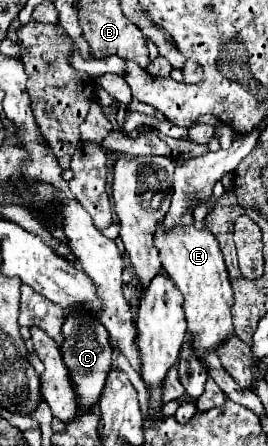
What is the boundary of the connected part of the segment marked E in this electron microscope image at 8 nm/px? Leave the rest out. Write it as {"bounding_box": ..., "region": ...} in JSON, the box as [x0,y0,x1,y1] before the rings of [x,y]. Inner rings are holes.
{"bounding_box":[155,222,233,356],"region":[[[159,222],[155,246],[159,250],[163,270],[175,280],[179,292],[183,294],[183,310],[187,318],[187,328],[193,336],[193,348],[199,356],[203,354],[203,350],[217,348],[219,342],[233,334],[233,288],[215,234],[207,228],[199,230],[195,226],[173,226],[173,230],[165,230],[165,224]]]}

